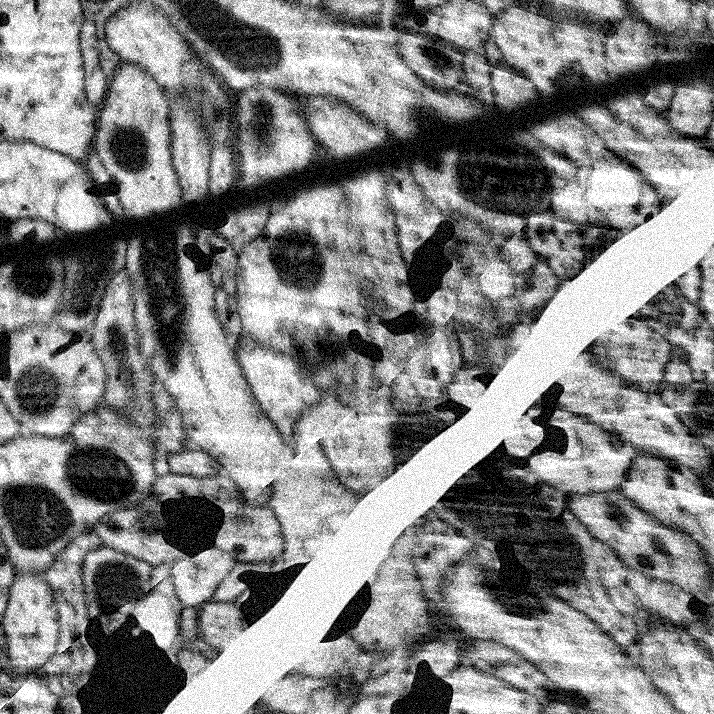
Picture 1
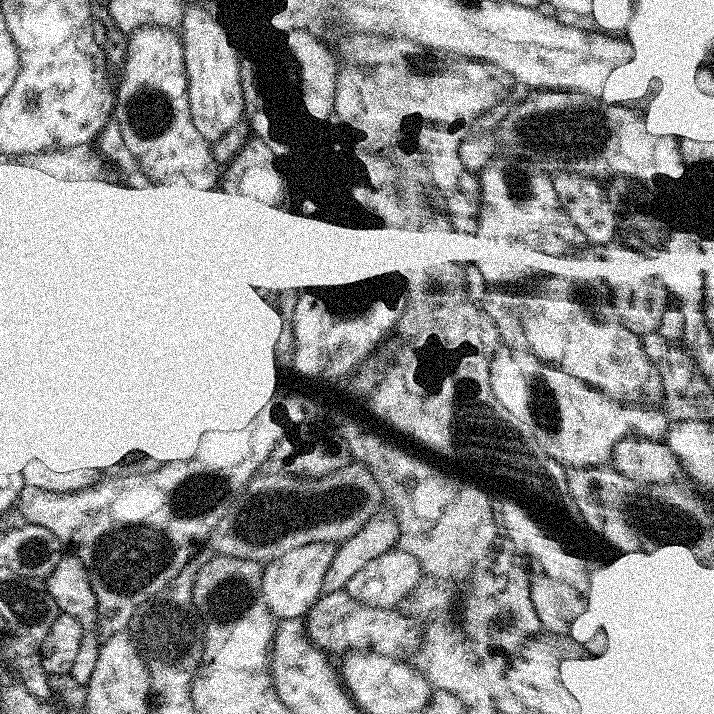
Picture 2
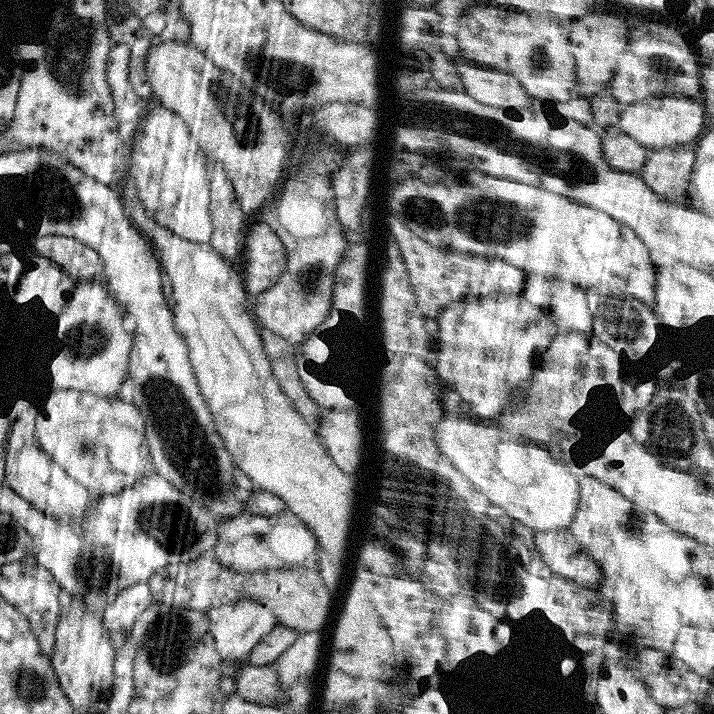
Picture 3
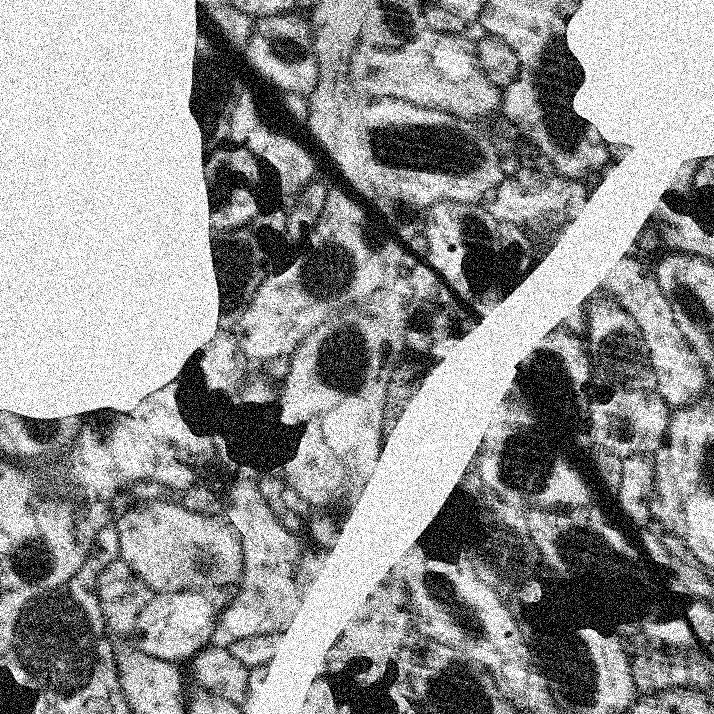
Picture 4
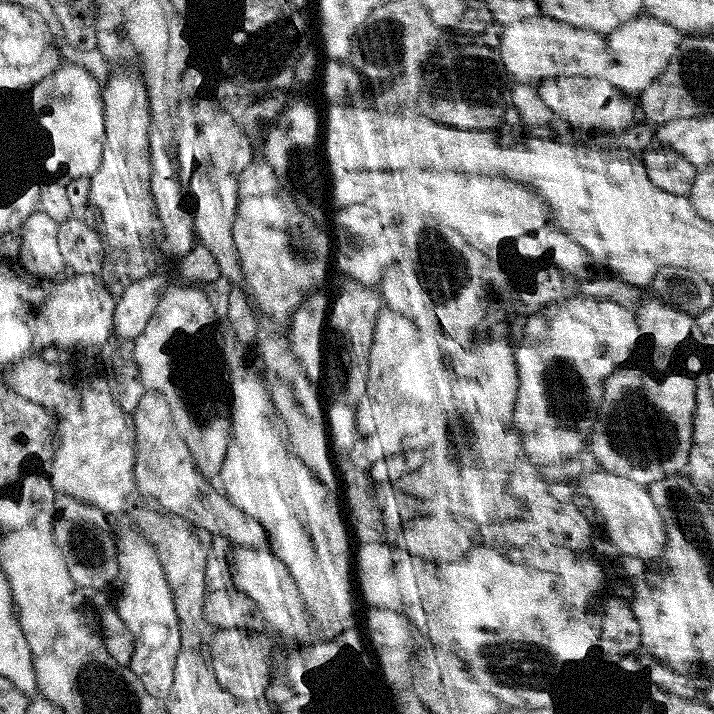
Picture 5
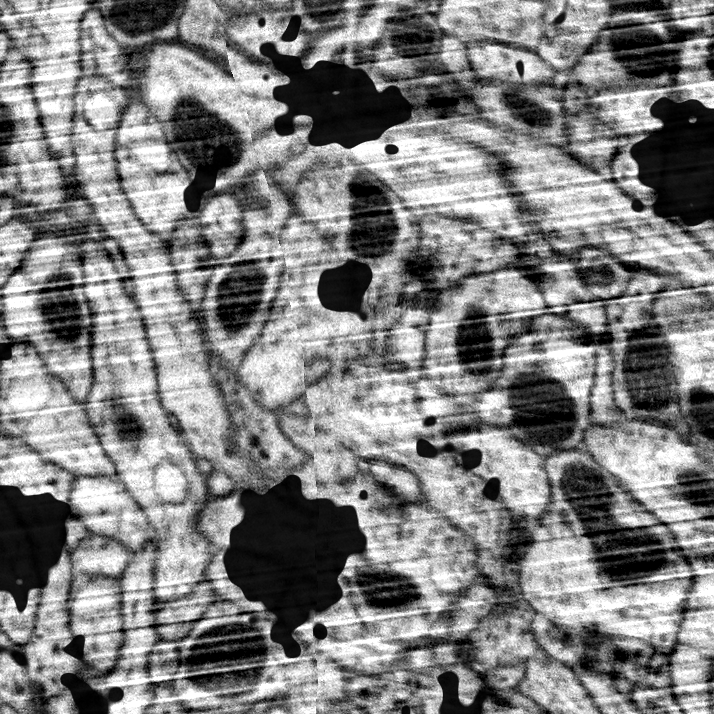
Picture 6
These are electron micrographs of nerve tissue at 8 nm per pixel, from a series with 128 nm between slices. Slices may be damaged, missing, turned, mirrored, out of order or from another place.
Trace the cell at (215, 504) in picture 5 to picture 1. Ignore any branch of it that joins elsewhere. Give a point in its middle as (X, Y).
(48, 381)

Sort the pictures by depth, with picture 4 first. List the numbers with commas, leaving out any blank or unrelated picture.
4, 2, 1, 3, 6, 5

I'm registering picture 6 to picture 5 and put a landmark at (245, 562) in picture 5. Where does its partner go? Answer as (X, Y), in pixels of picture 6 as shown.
(110, 506)

